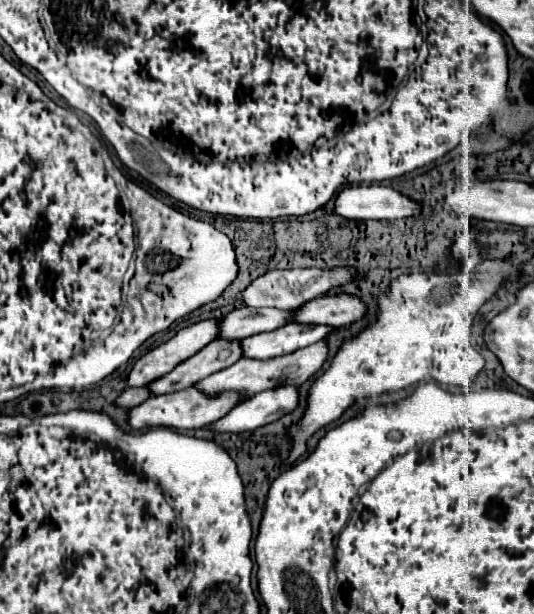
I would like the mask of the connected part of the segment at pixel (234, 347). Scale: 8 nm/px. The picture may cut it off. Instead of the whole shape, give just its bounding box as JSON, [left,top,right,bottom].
[150,338,242,394]

